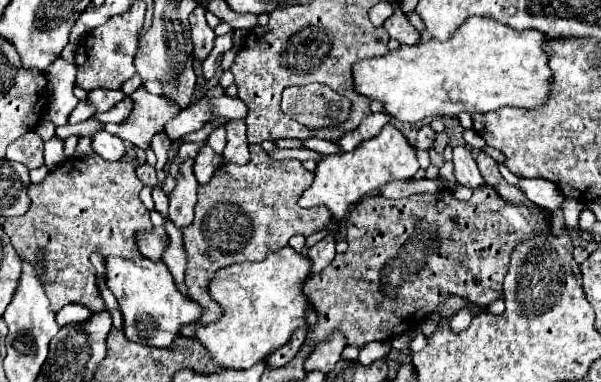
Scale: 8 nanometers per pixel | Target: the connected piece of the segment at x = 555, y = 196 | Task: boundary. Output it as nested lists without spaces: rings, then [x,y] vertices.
[[[498,164],[498,169],[508,183],[518,184],[524,190],[526,198],[544,210],[552,212],[560,208],[560,204],[564,202],[564,194],[554,182],[548,182],[543,178],[516,178],[504,164]]]

